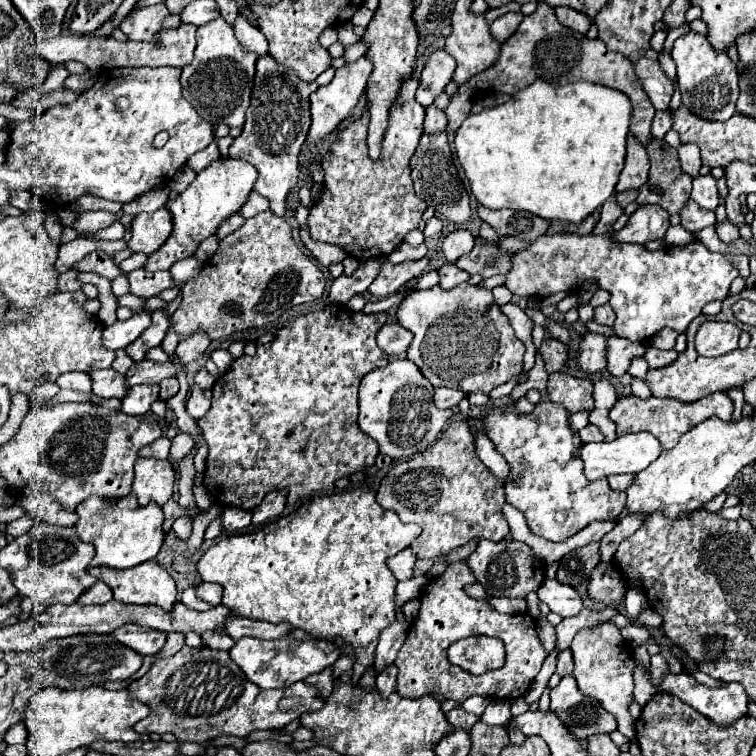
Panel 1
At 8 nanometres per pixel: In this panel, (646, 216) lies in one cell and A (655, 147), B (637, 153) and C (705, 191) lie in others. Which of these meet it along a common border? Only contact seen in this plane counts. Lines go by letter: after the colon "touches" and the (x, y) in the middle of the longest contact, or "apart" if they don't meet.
A: touches (658, 205)
B: apart
C: apart

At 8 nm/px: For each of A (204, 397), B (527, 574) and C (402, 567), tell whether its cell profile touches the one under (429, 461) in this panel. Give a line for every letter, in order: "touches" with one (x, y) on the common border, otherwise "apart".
A: apart
B: touches (492, 540)
C: touches (413, 553)

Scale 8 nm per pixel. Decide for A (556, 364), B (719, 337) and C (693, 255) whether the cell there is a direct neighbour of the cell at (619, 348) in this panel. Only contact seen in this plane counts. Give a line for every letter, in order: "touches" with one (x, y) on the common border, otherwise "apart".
A: apart
B: apart
C: touches (629, 339)

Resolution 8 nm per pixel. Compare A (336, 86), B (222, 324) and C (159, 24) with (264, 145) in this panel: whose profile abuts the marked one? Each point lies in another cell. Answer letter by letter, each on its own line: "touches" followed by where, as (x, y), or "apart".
A: touches (310, 115)
B: touches (275, 213)
C: apart

